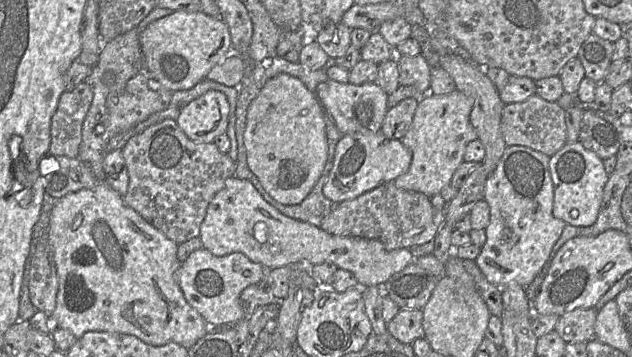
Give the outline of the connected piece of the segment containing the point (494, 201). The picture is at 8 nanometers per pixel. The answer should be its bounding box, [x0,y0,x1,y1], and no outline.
[475,146,565,287]

